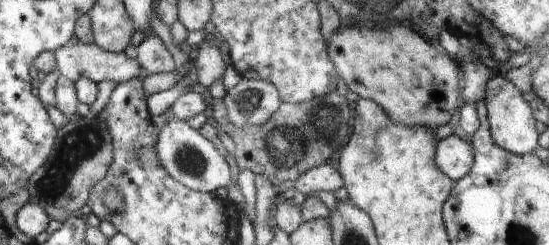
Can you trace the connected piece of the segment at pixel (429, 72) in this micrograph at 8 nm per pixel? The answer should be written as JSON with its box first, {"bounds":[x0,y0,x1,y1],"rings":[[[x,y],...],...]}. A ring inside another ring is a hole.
{"bounds":[328,25,461,129],"rings":[[[405,25],[387,31],[369,27],[349,27],[335,31],[328,44],[331,63],[339,67],[339,77],[351,85],[359,97],[375,99],[395,124],[437,129],[449,123],[461,107],[459,69],[448,53],[427,43]]]}

